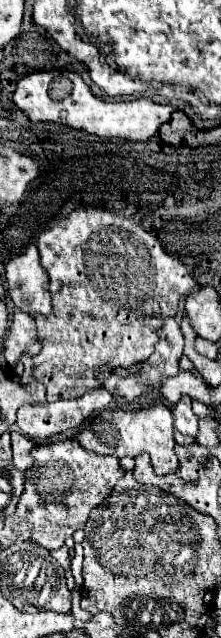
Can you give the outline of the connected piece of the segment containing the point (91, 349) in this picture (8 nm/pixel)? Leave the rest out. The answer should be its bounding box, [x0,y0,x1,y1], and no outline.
[22,208,196,400]

